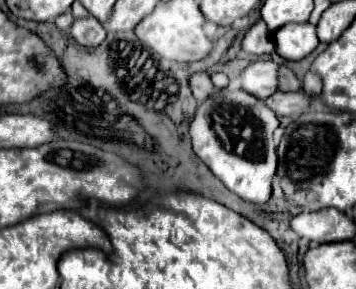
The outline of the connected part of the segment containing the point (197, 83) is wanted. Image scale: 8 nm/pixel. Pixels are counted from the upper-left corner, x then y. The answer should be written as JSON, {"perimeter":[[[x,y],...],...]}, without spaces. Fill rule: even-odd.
{"perimeter":[[[195,73],[191,79],[191,87],[193,87],[193,95],[199,103],[203,103],[207,97],[211,97],[213,89],[215,89],[215,85],[207,73]]]}

